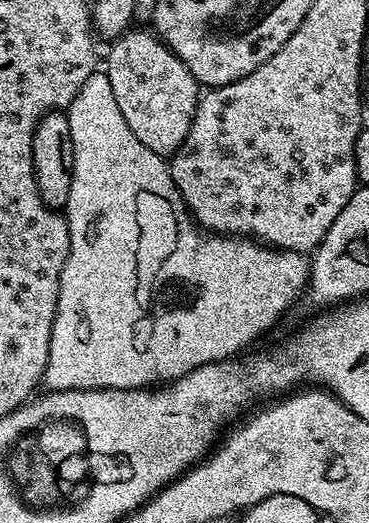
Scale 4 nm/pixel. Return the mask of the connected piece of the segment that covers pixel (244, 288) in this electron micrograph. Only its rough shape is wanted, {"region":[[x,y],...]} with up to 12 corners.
{"region":[[92,74],[48,390],[239,355],[309,255],[197,226]]}

